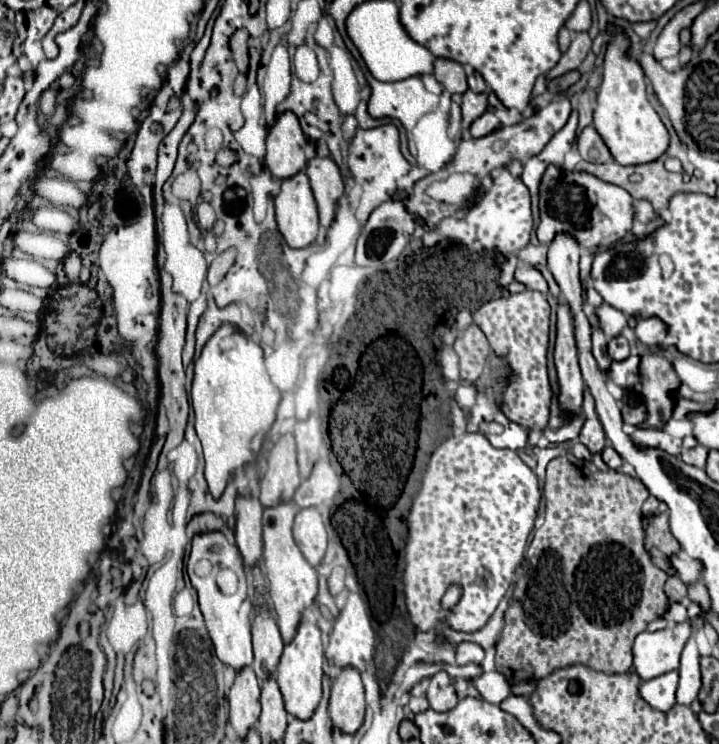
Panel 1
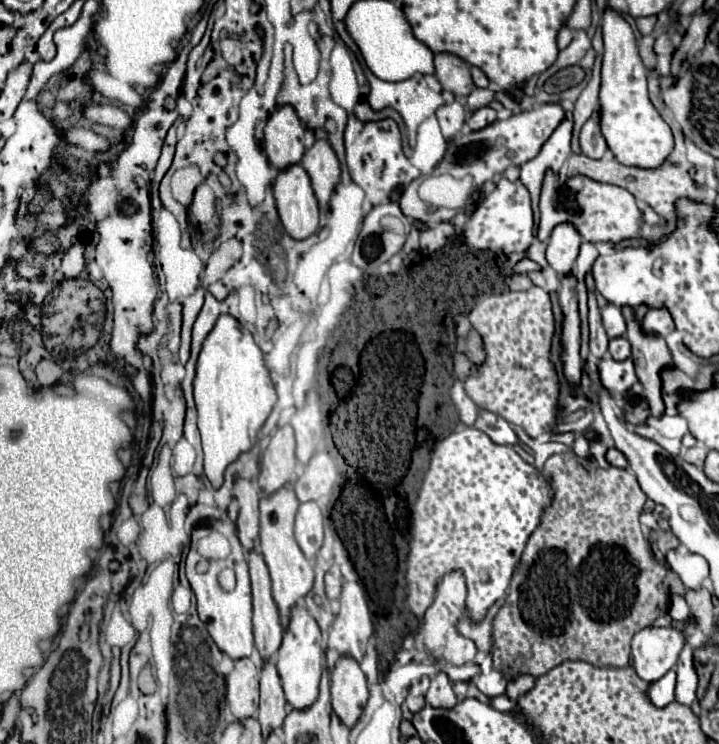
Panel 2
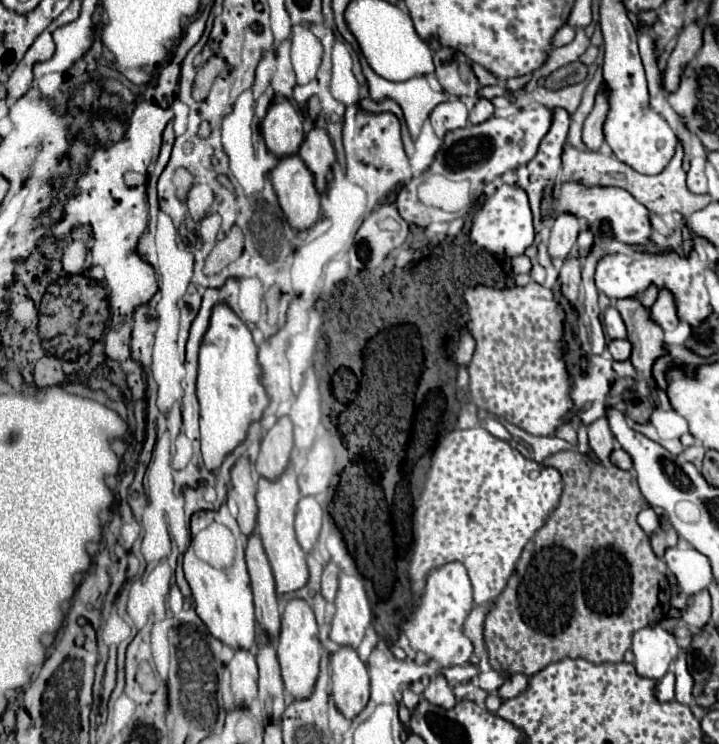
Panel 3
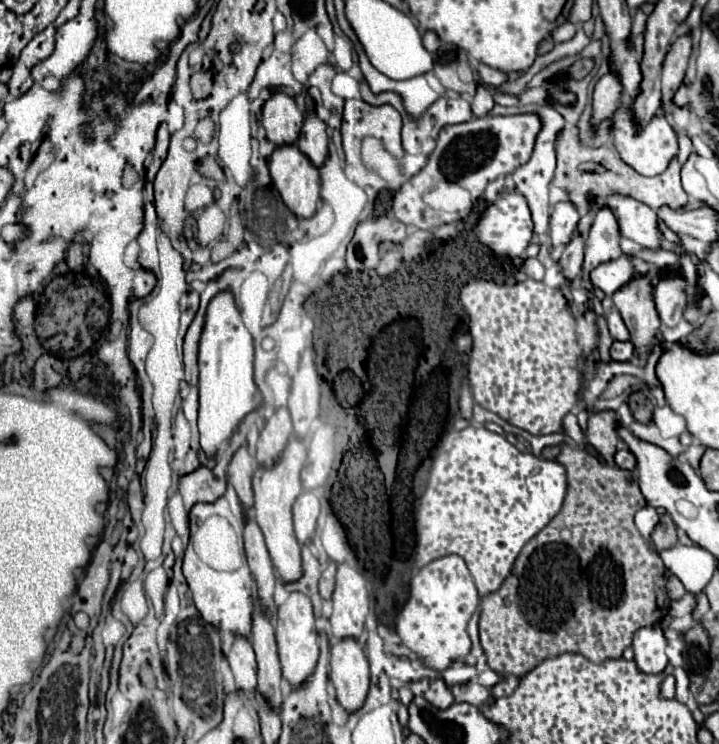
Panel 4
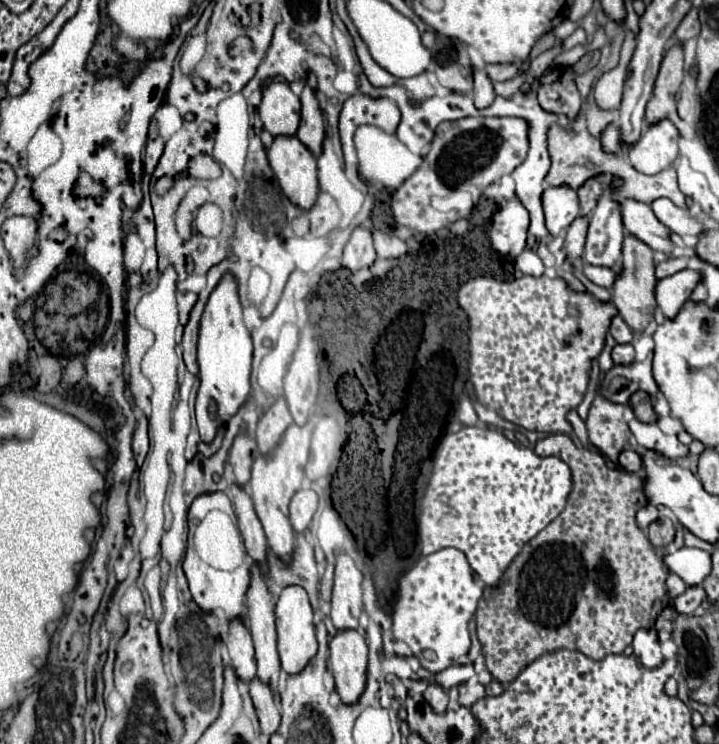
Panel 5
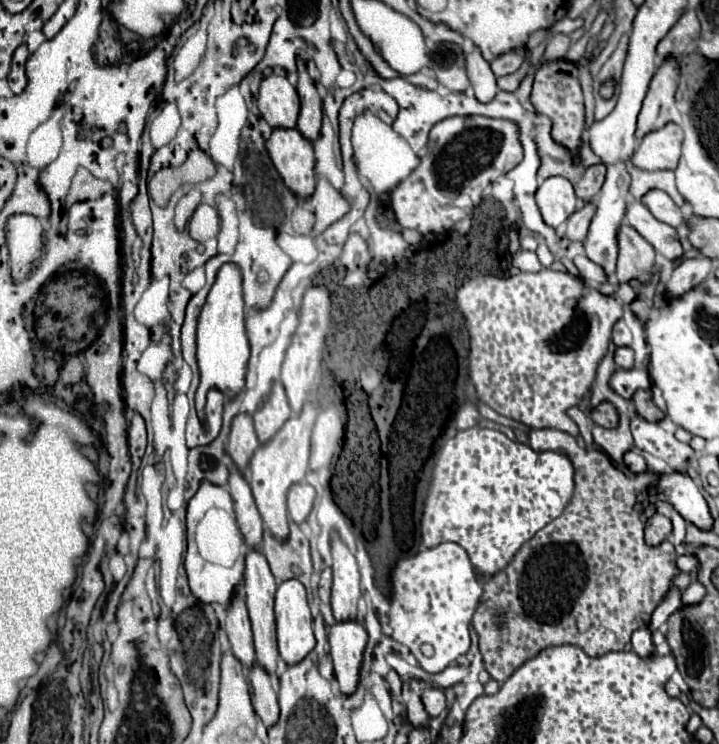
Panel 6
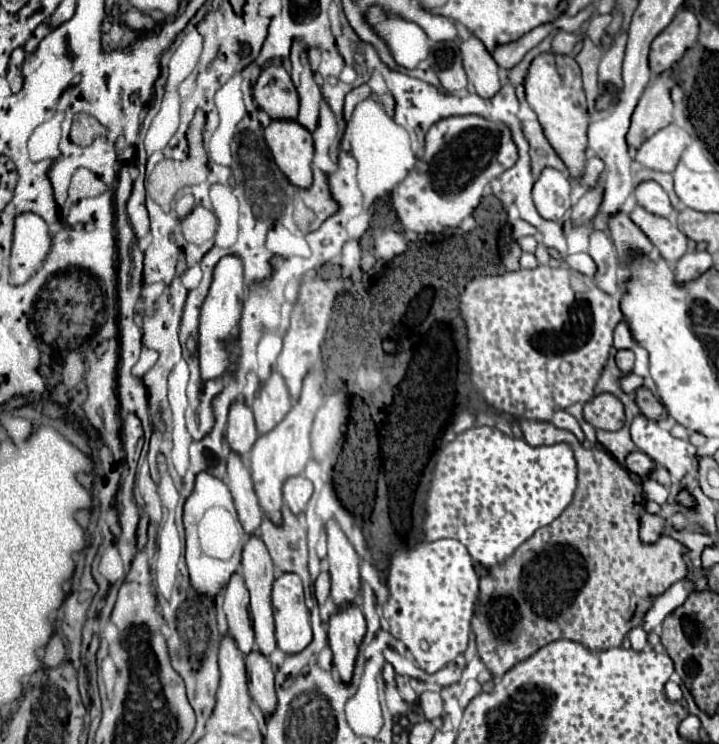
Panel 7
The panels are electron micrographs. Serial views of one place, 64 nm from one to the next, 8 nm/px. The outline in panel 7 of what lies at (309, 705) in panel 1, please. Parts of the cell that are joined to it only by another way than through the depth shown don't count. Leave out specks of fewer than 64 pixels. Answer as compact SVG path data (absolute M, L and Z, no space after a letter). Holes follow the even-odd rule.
M282 574L274 582L272 608L276 622L276 644L292 656L312 642L310 612L304 602L302 580L296 574Z

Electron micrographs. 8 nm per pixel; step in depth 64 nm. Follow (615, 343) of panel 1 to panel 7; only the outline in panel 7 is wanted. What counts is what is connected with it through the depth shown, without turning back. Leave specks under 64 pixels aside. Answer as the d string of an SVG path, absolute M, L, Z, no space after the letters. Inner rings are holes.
M618 350L618 354L616 354L616 364L618 364L618 368L620 368L624 374L632 372L634 352L632 352L632 350Z

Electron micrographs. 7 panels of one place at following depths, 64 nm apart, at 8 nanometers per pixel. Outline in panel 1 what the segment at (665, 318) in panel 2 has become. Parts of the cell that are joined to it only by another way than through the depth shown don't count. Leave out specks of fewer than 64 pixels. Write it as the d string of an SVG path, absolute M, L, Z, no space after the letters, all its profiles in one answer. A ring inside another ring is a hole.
M658 318L638 320L638 324L634 328L634 336L642 346L654 348L654 346L662 344L664 338L666 338L666 324Z

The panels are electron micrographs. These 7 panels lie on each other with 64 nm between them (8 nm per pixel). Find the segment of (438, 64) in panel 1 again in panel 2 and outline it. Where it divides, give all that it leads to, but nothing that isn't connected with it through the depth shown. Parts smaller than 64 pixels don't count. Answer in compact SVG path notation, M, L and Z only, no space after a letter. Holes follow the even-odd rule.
M436 54L434 56L434 66L436 66L436 78L442 84L444 90L452 92L454 96L468 96L472 86L470 80L470 70L464 60L452 54Z

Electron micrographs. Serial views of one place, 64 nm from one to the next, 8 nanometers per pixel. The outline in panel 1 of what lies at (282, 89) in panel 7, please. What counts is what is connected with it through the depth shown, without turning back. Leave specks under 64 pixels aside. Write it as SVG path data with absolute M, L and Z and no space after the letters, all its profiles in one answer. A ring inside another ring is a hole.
M284 112L276 118L274 126L268 132L264 166L278 180L288 180L306 170L304 146L306 136L300 128L298 118L292 112Z

